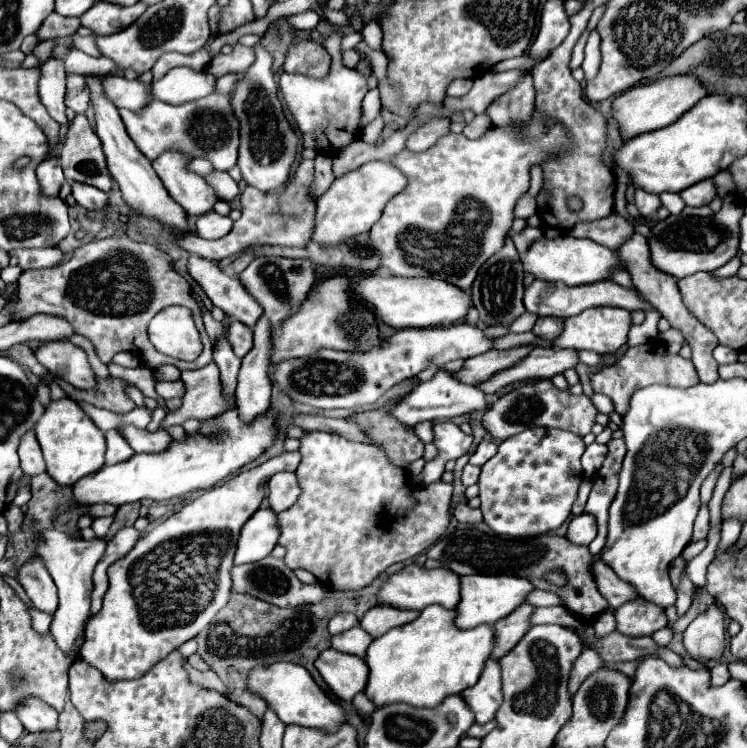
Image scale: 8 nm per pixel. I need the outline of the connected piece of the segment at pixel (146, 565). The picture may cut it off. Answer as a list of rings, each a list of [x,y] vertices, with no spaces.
[[[283,452],[265,464],[239,472],[225,484],[213,486],[197,500],[183,506],[165,522],[147,532],[139,544],[119,562],[109,568],[109,590],[103,598],[103,608],[89,620],[85,630],[85,644],[81,646],[81,658],[99,668],[109,680],[135,680],[147,674],[159,660],[183,642],[195,638],[207,628],[215,614],[229,602],[231,596],[231,568],[239,540],[241,526],[259,510],[265,496],[265,482],[283,470],[295,472],[299,466],[299,452]]]

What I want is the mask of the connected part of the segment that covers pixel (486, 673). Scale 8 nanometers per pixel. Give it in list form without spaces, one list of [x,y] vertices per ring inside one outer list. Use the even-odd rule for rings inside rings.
[[[487,660],[485,670],[481,672],[481,678],[475,686],[463,690],[461,694],[465,702],[475,712],[477,724],[487,724],[495,718],[495,712],[499,710],[503,702],[501,692],[501,672],[499,672],[499,660]]]

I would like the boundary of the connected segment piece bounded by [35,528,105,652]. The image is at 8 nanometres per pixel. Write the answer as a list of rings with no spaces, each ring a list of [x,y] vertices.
[[[47,528],[39,534],[39,538],[35,542],[35,552],[37,552],[37,556],[41,556],[45,560],[45,566],[59,590],[59,608],[51,622],[51,634],[53,634],[57,646],[61,650],[69,652],[75,648],[75,640],[83,632],[83,622],[89,616],[91,588],[93,588],[91,574],[95,570],[95,564],[101,560],[103,552],[105,552],[105,544],[101,538],[75,540],[61,530]]]

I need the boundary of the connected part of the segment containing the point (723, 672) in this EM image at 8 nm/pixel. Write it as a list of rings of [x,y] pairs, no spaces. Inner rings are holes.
[[[717,664],[717,666],[709,668],[709,672],[711,672],[711,684],[713,686],[721,686],[721,684],[725,684],[731,678],[725,664]]]

